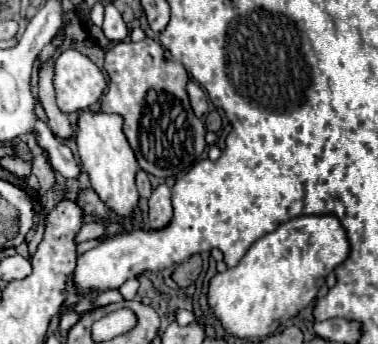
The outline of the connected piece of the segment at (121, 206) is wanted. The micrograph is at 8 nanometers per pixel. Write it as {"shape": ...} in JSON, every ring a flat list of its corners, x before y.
{"shape":[[83,110,79,114,79,124,75,132,75,142,81,158,83,170,89,174,93,190,99,198,117,214,117,216,131,216,139,194,135,188,135,174,139,164,131,146,127,144,127,136,123,136,123,118,119,114,105,114,105,112,91,112]]}

